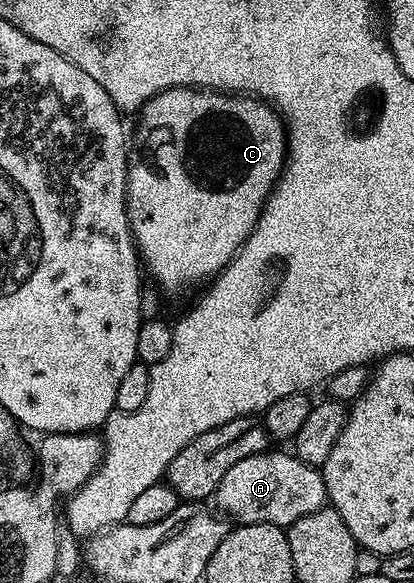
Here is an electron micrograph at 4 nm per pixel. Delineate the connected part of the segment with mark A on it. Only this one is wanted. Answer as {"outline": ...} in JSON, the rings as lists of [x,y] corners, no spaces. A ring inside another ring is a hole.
{"outline":[[[270,448],[264,454],[252,454],[247,456],[247,460],[239,460],[239,464],[234,464],[227,471],[227,476],[223,476],[215,495],[215,503],[218,506],[216,509],[226,519],[237,524],[266,522],[272,526],[288,528],[295,520],[326,505],[325,481],[320,469],[308,466],[292,452],[280,454],[276,449]]]}

